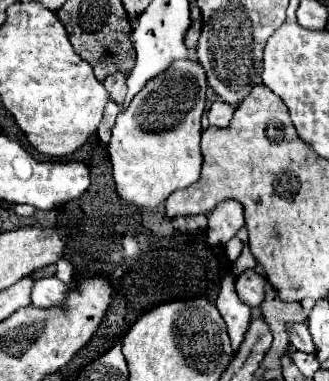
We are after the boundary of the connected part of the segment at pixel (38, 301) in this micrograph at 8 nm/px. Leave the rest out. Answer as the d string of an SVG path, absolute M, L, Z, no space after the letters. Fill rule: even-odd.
M57 277L37 279L31 289L31 303L35 307L63 307L67 299L69 285L59 281Z

